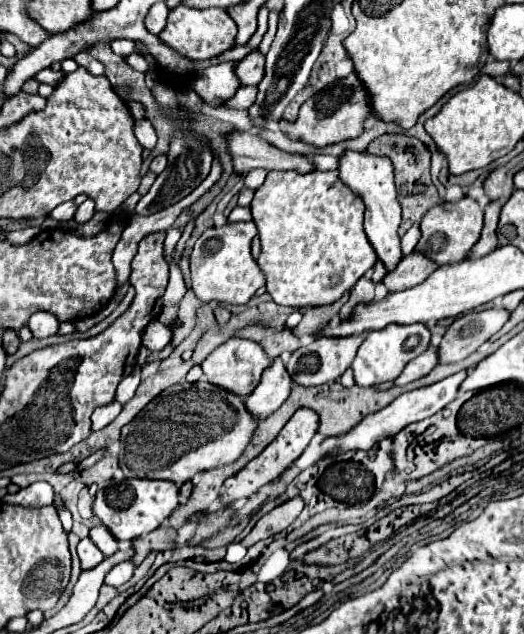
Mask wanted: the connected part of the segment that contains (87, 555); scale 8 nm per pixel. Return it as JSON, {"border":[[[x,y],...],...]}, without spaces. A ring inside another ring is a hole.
{"border":[[[87,536],[83,538],[79,544],[77,544],[77,554],[81,558],[81,568],[87,570],[87,568],[95,568],[105,556],[103,552],[97,548],[97,544],[93,544],[93,540]]]}

